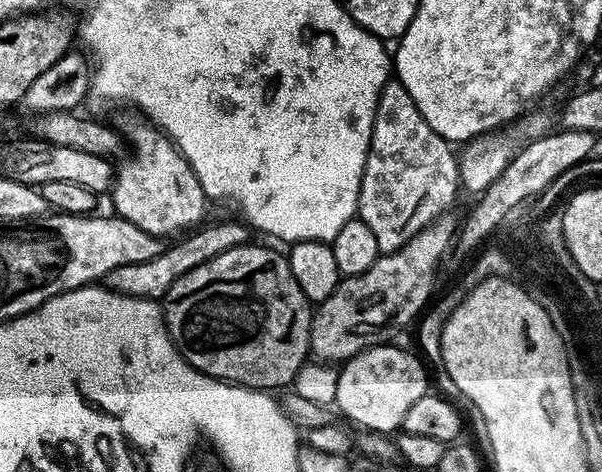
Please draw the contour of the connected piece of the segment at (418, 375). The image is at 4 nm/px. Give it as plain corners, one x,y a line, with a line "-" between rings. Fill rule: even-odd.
391,342
364,348
338,369
334,407
336,409
339,407
352,420
352,422
350,421
352,425
360,424
358,427
368,432
391,434
402,429
405,414
413,407
413,402
417,402
417,398
428,395
429,392
427,372
423,369
423,366
425,367
424,361
418,356
419,361
414,354
416,354
414,351
399,349

